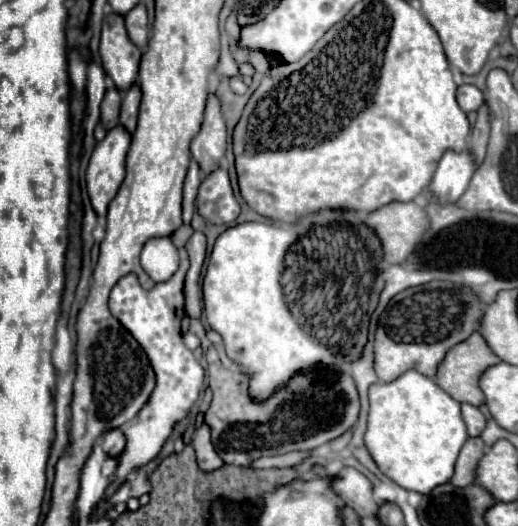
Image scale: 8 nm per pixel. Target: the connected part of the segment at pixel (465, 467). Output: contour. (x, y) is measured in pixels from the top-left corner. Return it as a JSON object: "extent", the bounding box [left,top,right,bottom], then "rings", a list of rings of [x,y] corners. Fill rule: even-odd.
{"extent":[451,437,485,487],"rings":[[[469,437],[459,453],[459,459],[455,465],[455,475],[453,475],[451,483],[459,485],[459,487],[471,485],[475,481],[475,471],[477,471],[477,465],[479,465],[479,459],[483,457],[483,453],[485,453],[483,439]]]}

